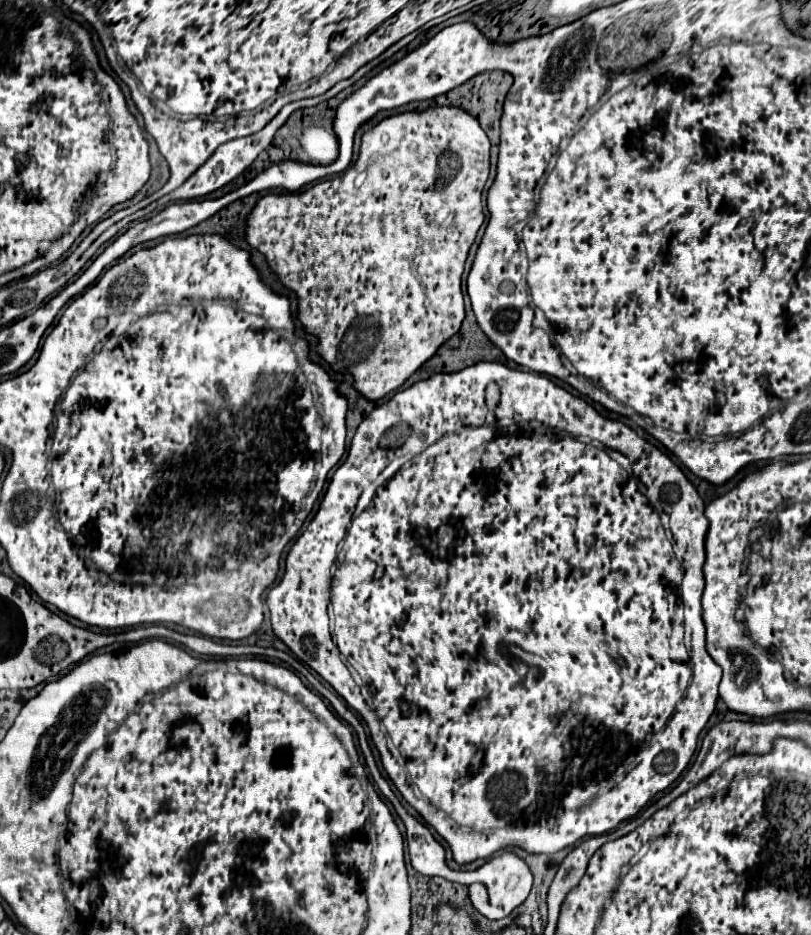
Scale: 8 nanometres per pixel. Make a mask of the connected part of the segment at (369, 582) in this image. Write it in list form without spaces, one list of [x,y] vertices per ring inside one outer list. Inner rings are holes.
[[[479,361],[479,363],[469,365],[469,367],[465,367],[465,369],[461,369],[461,371],[455,371],[455,373],[437,373],[437,375],[431,375],[431,377],[425,379],[425,381],[417,381],[417,383],[413,383],[411,387],[407,387],[407,389],[403,389],[403,391],[397,391],[389,401],[385,401],[383,405],[375,407],[375,409],[361,421],[361,425],[357,427],[357,433],[355,433],[355,437],[353,437],[353,441],[351,441],[349,455],[347,455],[345,463],[335,471],[335,475],[333,475],[329,487],[327,487],[327,493],[325,493],[325,497],[323,497],[323,501],[321,501],[319,511],[315,513],[313,521],[309,523],[307,531],[303,533],[303,541],[297,539],[295,547],[291,549],[291,553],[289,553],[289,557],[287,557],[287,569],[285,569],[283,579],[281,579],[281,581],[269,591],[269,595],[267,595],[267,607],[269,607],[269,611],[271,611],[271,625],[273,625],[275,635],[277,635],[299,659],[303,659],[311,669],[315,669],[315,671],[317,671],[317,673],[319,673],[319,675],[321,675],[355,711],[361,713],[361,717],[363,717],[365,723],[369,725],[371,739],[373,739],[375,747],[377,747],[379,753],[381,753],[383,767],[387,769],[391,781],[397,785],[399,793],[407,799],[407,803],[413,805],[415,811],[417,811],[429,825],[433,825],[435,831],[449,843],[449,847],[451,847],[451,851],[453,851],[453,859],[455,859],[457,863],[463,865],[463,863],[471,863],[471,861],[475,861],[475,859],[485,859],[485,857],[489,857],[489,855],[493,855],[493,853],[497,853],[499,849],[505,849],[505,847],[509,847],[509,845],[523,847],[523,849],[529,851],[529,853],[547,853],[547,855],[553,855],[553,853],[557,853],[557,851],[561,851],[561,849],[565,849],[565,847],[575,845],[575,841],[579,841],[579,839],[583,839],[583,837],[587,837],[587,835],[603,835],[603,833],[615,829],[621,821],[635,817],[657,793],[661,793],[661,791],[665,791],[667,787],[671,787],[671,785],[681,777],[681,773],[689,767],[691,757],[693,757],[693,753],[695,753],[695,749],[697,749],[699,733],[701,733],[701,729],[707,725],[711,713],[715,711],[717,687],[719,687],[719,681],[721,681],[721,667],[719,667],[719,665],[707,655],[707,651],[705,651],[706,628],[702,618],[703,610],[701,605],[705,579],[701,567],[703,567],[705,562],[707,519],[705,519],[705,515],[703,515],[703,509],[705,509],[703,499],[699,497],[697,489],[689,483],[689,479],[683,475],[683,471],[681,471],[661,449],[657,449],[657,447],[651,445],[649,441],[641,439],[641,437],[639,437],[631,427],[627,427],[625,423],[603,417],[603,415],[601,415],[599,411],[595,411],[587,401],[583,401],[581,397],[571,395],[569,391],[565,391],[563,387],[555,385],[555,383],[553,383],[549,377],[545,377],[545,375],[539,375],[539,373],[533,373],[533,371],[517,371],[517,369],[511,369],[511,367],[507,367],[507,365],[503,365],[503,363],[495,363],[495,361]],[[491,381],[497,383],[497,385],[501,385],[501,397],[499,397],[499,403],[495,405],[495,409],[487,409],[487,403],[485,403],[485,387],[487,387],[487,383],[491,383]],[[401,423],[409,425],[409,427],[411,427],[411,433],[395,447],[395,439],[397,439],[397,437],[391,435],[391,429],[395,429],[395,427],[401,425]],[[603,447],[609,447],[609,449],[615,449],[615,451],[623,453],[623,455],[629,459],[629,463],[631,463],[631,471],[625,471],[623,467],[619,467],[619,465],[607,455],[607,451],[605,451]],[[401,457],[405,457],[405,463],[403,463],[399,469],[387,469],[387,465],[389,465],[393,459],[401,459]],[[523,469],[525,469],[525,471],[547,471],[547,477],[549,477],[549,479],[553,477],[553,483],[551,483],[551,485],[539,485],[537,491],[527,491],[525,471],[523,471]],[[369,483],[373,483],[373,485],[377,487],[377,489],[375,489],[375,495],[373,495],[371,503],[369,503],[357,517],[353,517],[357,499],[361,497],[363,487],[367,487]],[[659,511],[667,513],[667,517],[669,517],[669,529],[671,529],[671,535],[673,535],[673,547],[671,547],[669,539],[665,537],[665,529],[663,529],[663,525],[661,525]],[[346,534],[347,539],[345,539],[345,545],[343,545],[343,549],[337,553],[337,545],[339,545],[339,541],[341,541]],[[333,561],[335,561],[335,565],[337,565],[337,571],[335,571],[333,581],[331,581],[331,565],[333,565]],[[329,591],[331,591],[331,603],[333,603],[333,609],[335,609],[335,631],[333,631],[333,633],[335,633],[337,644],[334,638],[331,639],[331,641],[327,641],[327,601],[329,601]],[[683,604],[684,617],[685,619],[690,619],[689,622],[691,622],[690,624],[692,626],[691,662],[693,665],[693,677],[684,677],[688,676],[686,673],[691,671],[691,667],[689,663],[689,653],[687,653],[685,643],[683,643]],[[359,687],[360,692],[367,687],[369,696],[359,695]],[[383,731],[387,731],[387,735],[391,737],[393,745],[395,745],[397,751],[401,753],[403,761],[401,761],[401,759],[395,759],[395,755],[389,751],[387,739],[385,739],[385,733],[383,733]]]

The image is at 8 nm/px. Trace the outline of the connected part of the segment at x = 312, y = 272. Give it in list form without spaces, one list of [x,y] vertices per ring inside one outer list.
[[[435,107],[423,113],[395,115],[381,121],[377,127],[363,135],[359,159],[349,169],[299,193],[269,193],[255,205],[253,213],[247,219],[249,245],[259,249],[267,257],[271,269],[279,275],[283,285],[299,295],[299,319],[309,333],[319,335],[319,355],[333,367],[333,371],[339,371],[341,365],[347,373],[351,373],[355,377],[355,389],[371,401],[377,401],[387,393],[399,389],[411,377],[411,373],[415,373],[429,357],[435,355],[435,351],[447,339],[451,339],[459,331],[461,321],[465,319],[461,273],[469,247],[473,245],[479,227],[485,221],[481,191],[489,177],[489,147],[489,139],[479,127],[477,119],[461,109]]]

